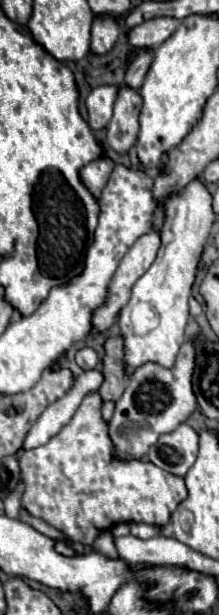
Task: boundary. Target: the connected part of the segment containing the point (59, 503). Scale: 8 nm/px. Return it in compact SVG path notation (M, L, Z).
M99 393L87 395L77 413L73 415L73 419L49 443L25 451L19 463L21 463L21 477L27 483L21 501L23 509L63 531L69 541L79 541L83 545L91 545L93 539L103 529L111 529L111 525L121 521L125 523L137 521L163 527L169 523L169 517L177 509L177 505L187 497L183 495L181 477L175 477L149 461L117 461L111 457L111 439L107 435L107 425L101 419Z

